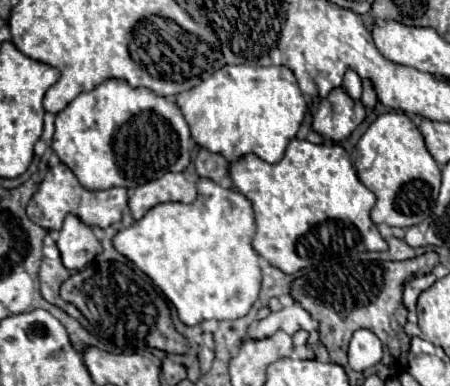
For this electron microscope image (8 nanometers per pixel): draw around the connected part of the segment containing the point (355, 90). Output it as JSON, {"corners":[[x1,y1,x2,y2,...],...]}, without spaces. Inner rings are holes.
{"corners":[[347,70,345,78,343,78,343,86,345,86,347,94,353,100,361,100,361,88,363,88,363,84,361,84,361,78,353,70]]}

